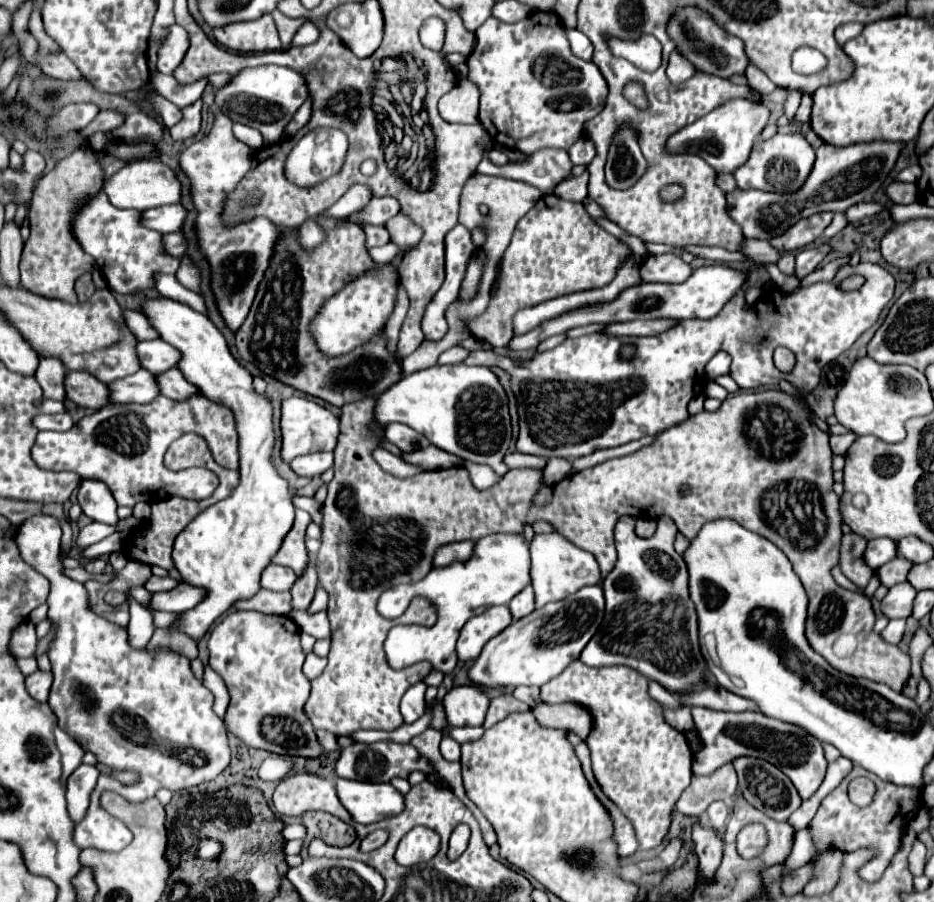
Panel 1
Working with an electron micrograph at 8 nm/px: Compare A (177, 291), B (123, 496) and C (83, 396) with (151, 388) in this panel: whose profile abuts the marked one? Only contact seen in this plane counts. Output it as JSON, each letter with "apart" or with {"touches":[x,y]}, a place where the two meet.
{"A":"apart","B":{"touches":[135,403]},"C":{"touches":[109,392]}}

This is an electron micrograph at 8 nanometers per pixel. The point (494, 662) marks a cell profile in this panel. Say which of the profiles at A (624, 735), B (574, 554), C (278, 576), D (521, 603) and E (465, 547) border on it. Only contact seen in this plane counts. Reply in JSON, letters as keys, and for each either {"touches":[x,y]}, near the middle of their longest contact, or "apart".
{"A":{"touches":[558,674]},"B":{"touches":[568,595]},"C":"apart","D":{"touches":[524,615]},"E":"apart"}

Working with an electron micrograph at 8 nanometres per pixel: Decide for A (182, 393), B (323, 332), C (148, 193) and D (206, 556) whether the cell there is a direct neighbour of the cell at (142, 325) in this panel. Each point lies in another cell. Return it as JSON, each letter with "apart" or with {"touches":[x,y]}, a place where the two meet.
{"A":"apart","B":"apart","C":"apart","D":{"touches":[151,323]}}

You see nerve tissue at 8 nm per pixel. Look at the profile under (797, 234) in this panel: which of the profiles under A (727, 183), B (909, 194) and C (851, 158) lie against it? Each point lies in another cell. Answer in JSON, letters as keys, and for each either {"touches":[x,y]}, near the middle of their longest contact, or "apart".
{"A":"apart","B":"apart","C":{"touches":[802,218]}}

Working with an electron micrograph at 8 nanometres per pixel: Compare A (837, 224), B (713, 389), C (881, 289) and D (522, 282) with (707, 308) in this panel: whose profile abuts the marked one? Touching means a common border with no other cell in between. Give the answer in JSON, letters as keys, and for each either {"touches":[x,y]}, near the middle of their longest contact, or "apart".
{"A":"apart","B":"apart","C":{"touches":[718,313]},"D":{"touches":[509,342]}}

